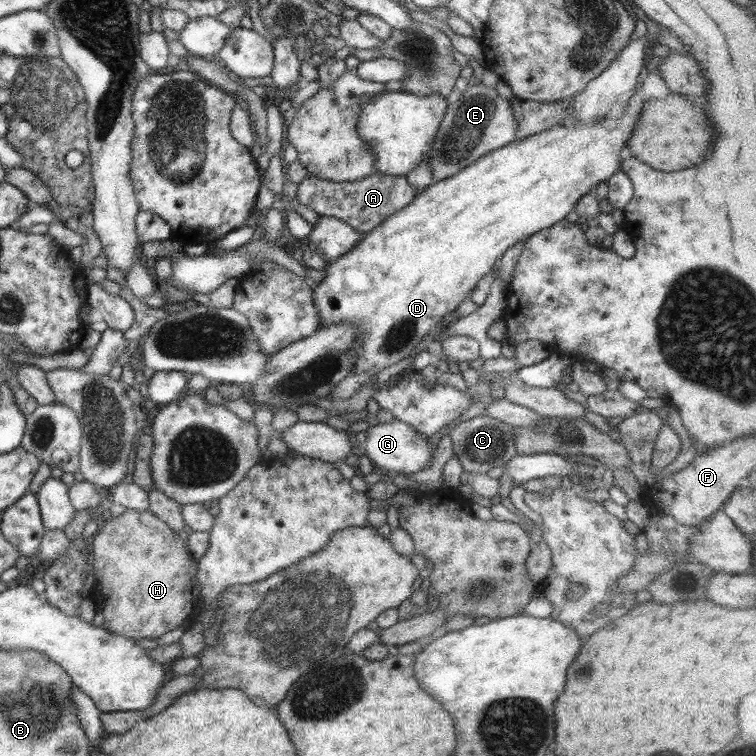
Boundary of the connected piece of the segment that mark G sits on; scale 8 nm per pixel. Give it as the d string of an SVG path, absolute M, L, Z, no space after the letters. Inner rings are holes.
M391 419L387 423L377 423L366 428L364 455L371 463L376 464L379 469L388 471L390 475L421 472L435 448L435 446L430 448L426 440L427 436L421 436L412 426Z

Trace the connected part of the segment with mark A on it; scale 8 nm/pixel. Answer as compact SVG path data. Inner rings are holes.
M375 171L351 182L333 182L307 176L298 184L294 202L309 208L319 217L327 216L341 220L357 233L364 235L391 214L405 208L416 194L415 188L411 188L404 176L389 176Z

